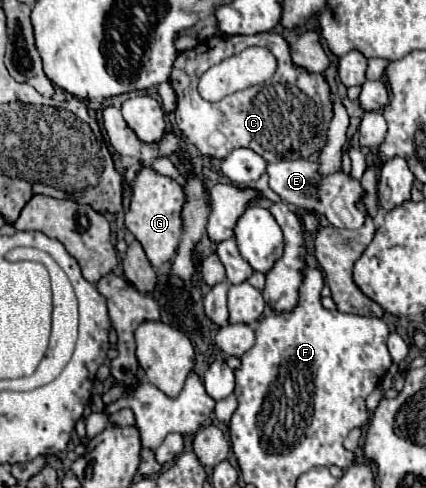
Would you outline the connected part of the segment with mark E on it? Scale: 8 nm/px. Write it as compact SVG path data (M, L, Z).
M280 160L268 164L266 168L270 176L270 188L282 198L282 202L298 208L300 214L314 212L316 216L324 216L336 228L360 228L364 224L364 214L356 206L362 196L360 180L344 174L342 168L332 172L330 176L322 176L318 172L318 162L312 160Z

